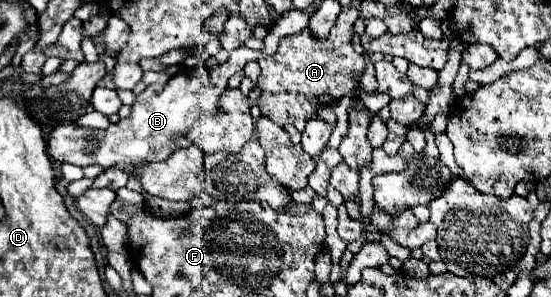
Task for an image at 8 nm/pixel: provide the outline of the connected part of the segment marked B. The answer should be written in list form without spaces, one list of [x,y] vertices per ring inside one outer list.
[[[184,69],[166,85],[148,85],[146,91],[134,99],[130,115],[104,131],[80,125],[56,127],[46,139],[48,155],[58,163],[72,163],[80,167],[102,165],[104,169],[130,167],[140,161],[164,161],[176,149],[176,135],[188,135],[194,121],[198,121],[202,115],[214,115],[214,111],[218,111],[216,103],[226,89],[226,81],[228,77],[218,75],[214,69],[206,71],[204,75]]]

